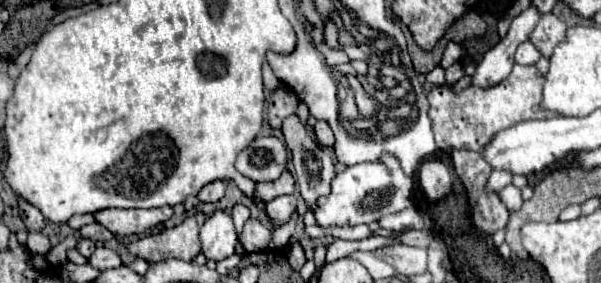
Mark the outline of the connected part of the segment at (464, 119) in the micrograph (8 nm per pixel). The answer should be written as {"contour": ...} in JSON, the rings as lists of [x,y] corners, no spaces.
{"contour":[[[514,65],[512,73],[498,85],[476,87],[468,85],[462,91],[454,91],[454,83],[444,83],[428,91],[430,101],[430,119],[434,123],[434,139],[438,149],[470,149],[482,151],[502,129],[508,129],[520,121],[528,119],[550,119],[558,117],[552,111],[534,111],[542,97],[544,77],[538,77],[534,65]]]}

